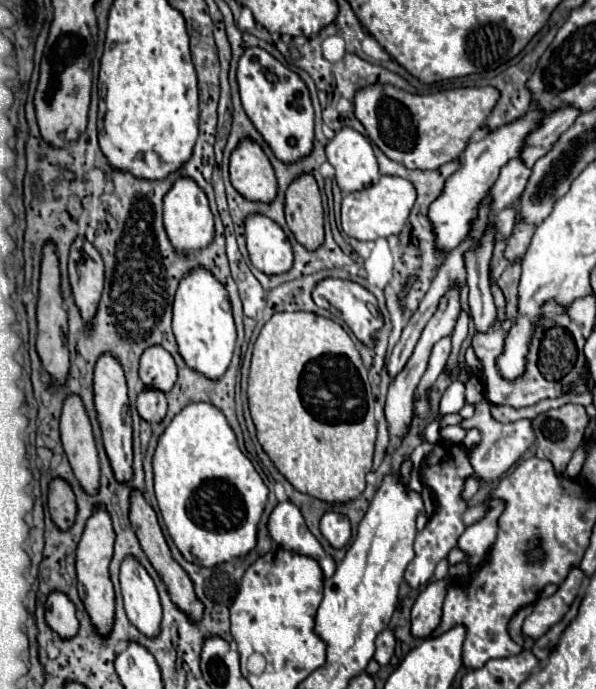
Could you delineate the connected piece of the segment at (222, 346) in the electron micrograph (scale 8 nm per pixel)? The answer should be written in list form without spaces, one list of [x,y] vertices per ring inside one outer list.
[[[198,266],[180,280],[174,298],[172,330],[182,358],[192,370],[212,380],[220,378],[226,372],[236,344],[232,306],[226,288],[216,280],[216,276],[208,268]]]

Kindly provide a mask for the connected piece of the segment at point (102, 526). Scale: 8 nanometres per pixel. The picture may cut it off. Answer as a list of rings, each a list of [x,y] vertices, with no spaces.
[[[98,504],[94,514],[88,518],[82,540],[78,544],[76,552],[76,572],[78,572],[78,594],[92,618],[92,624],[96,624],[98,632],[108,632],[112,628],[112,616],[114,616],[114,588],[110,580],[110,560],[114,554],[114,540],[116,532],[112,526],[112,518],[104,504]]]

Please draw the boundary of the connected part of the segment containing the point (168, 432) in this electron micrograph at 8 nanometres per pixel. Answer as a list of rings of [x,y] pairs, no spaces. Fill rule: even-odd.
[[[190,402],[184,406],[158,438],[152,466],[162,520],[188,562],[216,566],[246,556],[256,546],[268,488],[238,448],[236,434],[214,404]]]

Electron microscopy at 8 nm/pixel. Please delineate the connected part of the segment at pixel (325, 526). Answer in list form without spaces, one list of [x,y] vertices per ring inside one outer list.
[[[326,512],[320,520],[320,532],[334,548],[342,548],[350,540],[350,534],[352,534],[350,520],[344,514]]]

